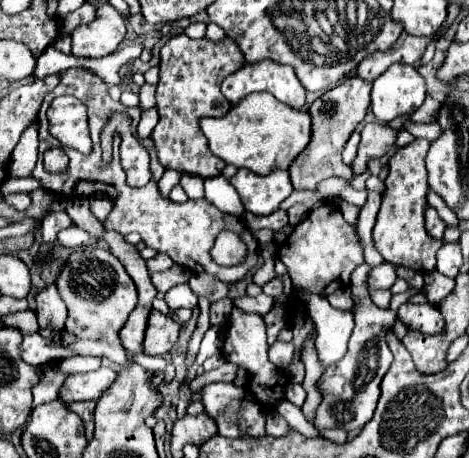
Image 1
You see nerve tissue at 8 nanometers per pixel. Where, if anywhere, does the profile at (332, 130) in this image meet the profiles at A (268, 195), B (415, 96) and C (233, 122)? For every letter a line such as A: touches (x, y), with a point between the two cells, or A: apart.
A: touches (289, 179)
B: touches (370, 93)
C: touches (307, 143)

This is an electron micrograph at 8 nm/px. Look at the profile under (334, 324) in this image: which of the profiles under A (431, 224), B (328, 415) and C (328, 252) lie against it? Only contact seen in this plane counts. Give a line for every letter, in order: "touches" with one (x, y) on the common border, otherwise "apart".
A: apart
B: touches (347, 342)
C: touches (311, 291)

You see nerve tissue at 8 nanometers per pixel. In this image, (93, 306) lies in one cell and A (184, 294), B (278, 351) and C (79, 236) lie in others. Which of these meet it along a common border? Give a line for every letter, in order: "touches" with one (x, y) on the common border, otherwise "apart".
A: apart
B: apart
C: touches (84, 247)

